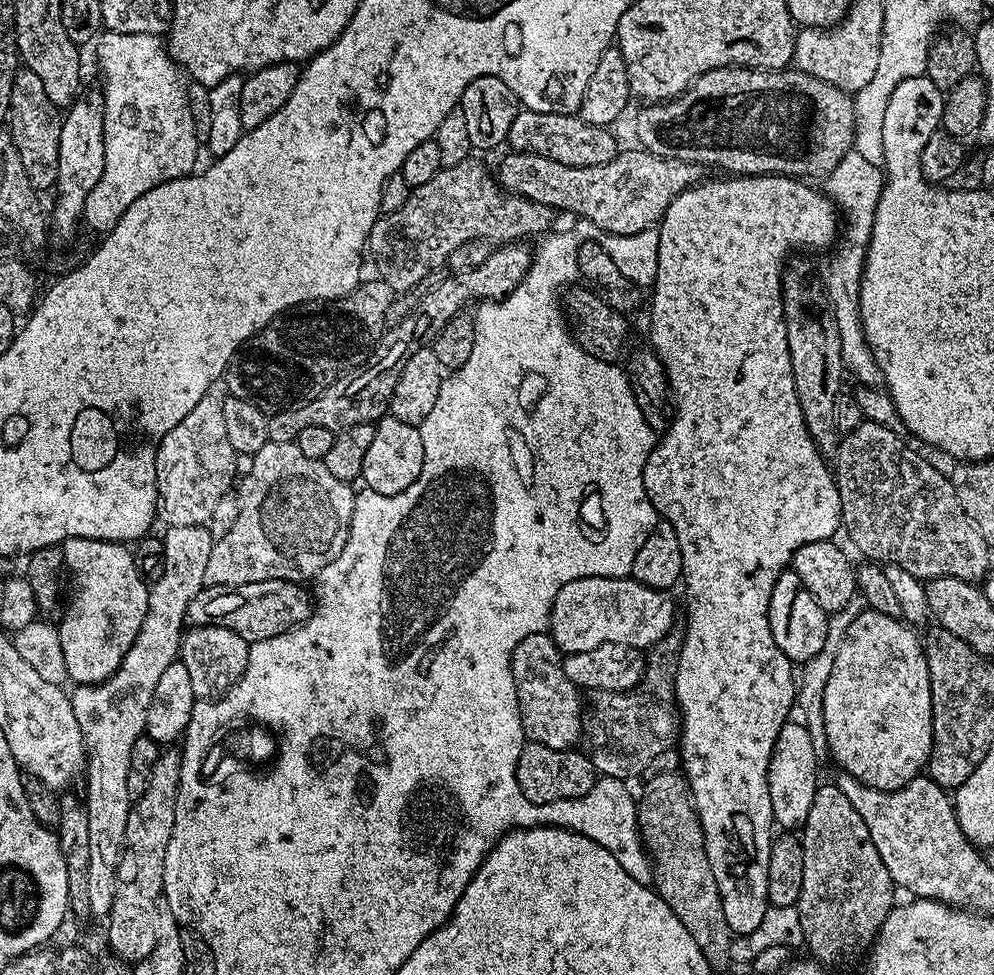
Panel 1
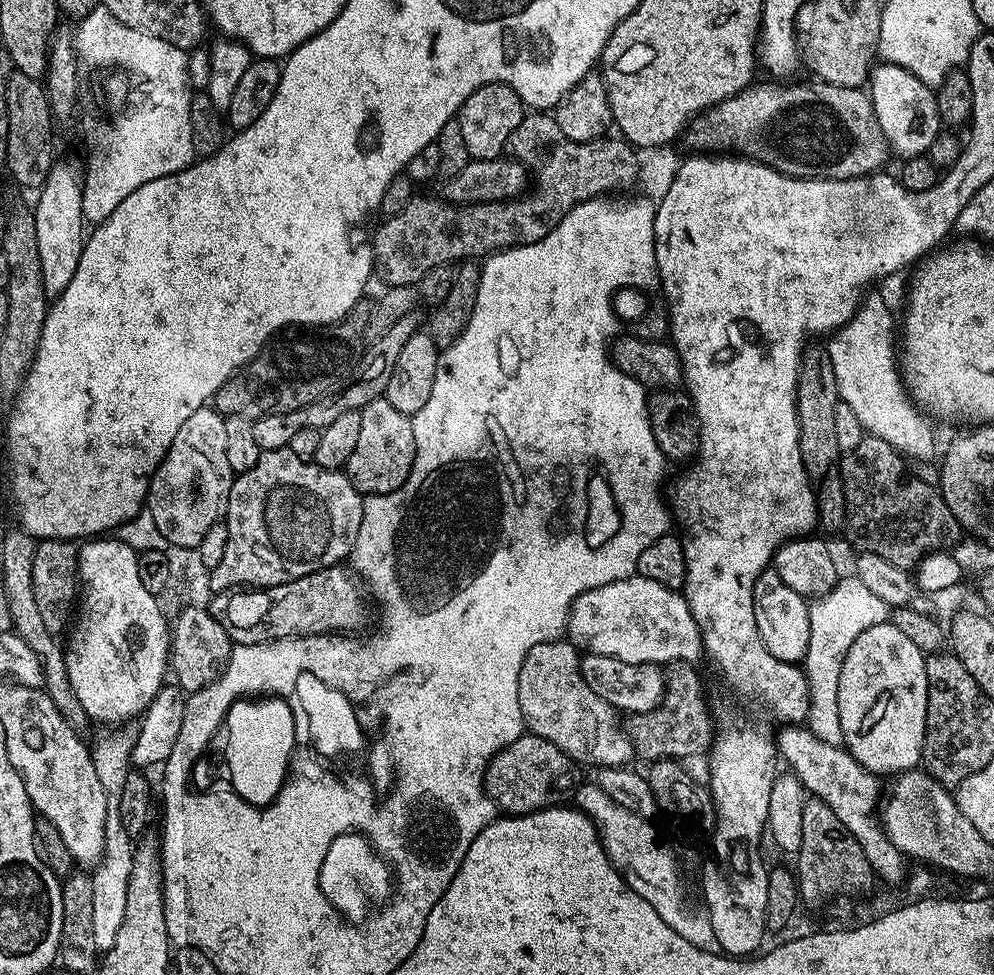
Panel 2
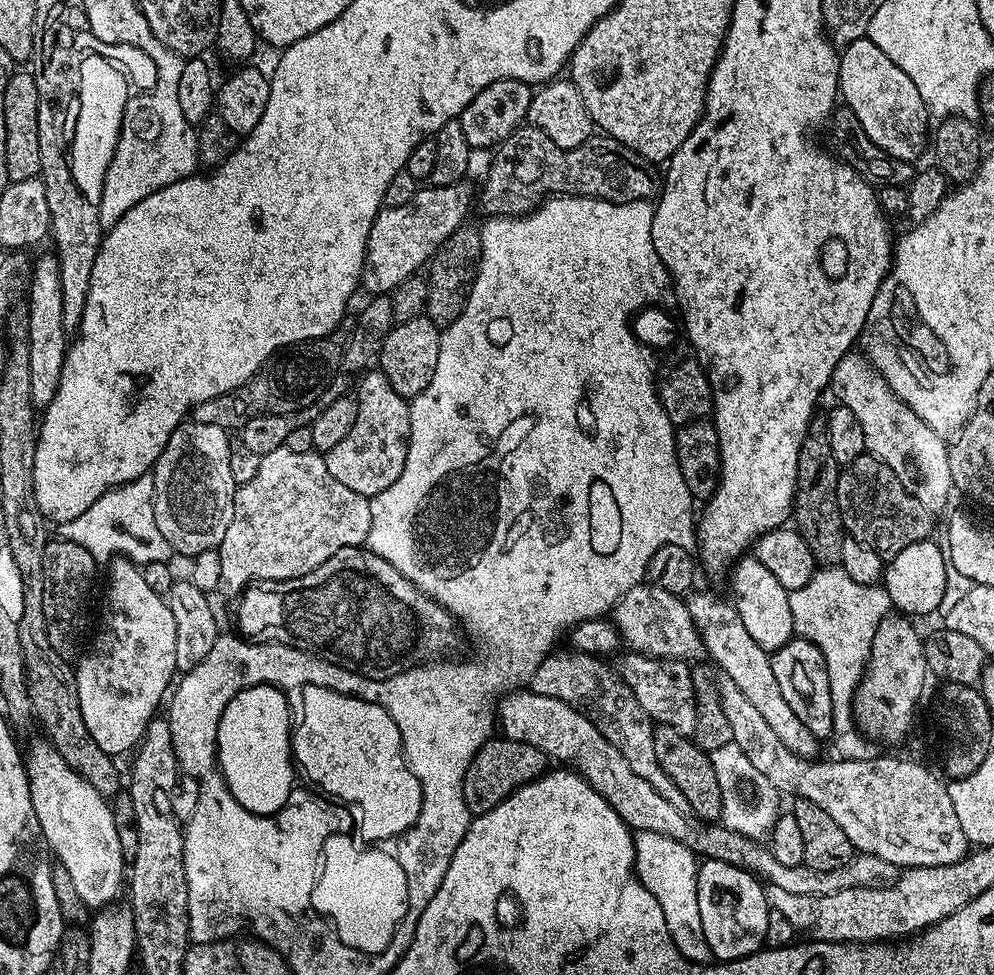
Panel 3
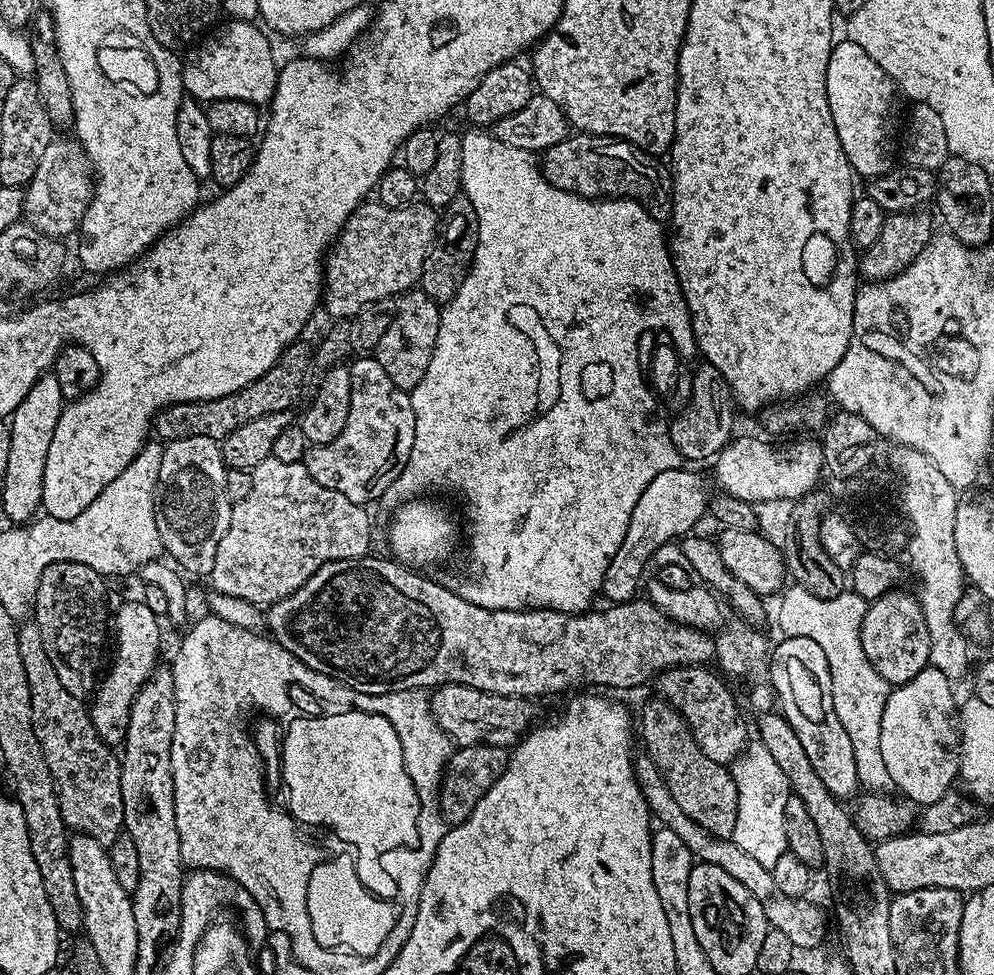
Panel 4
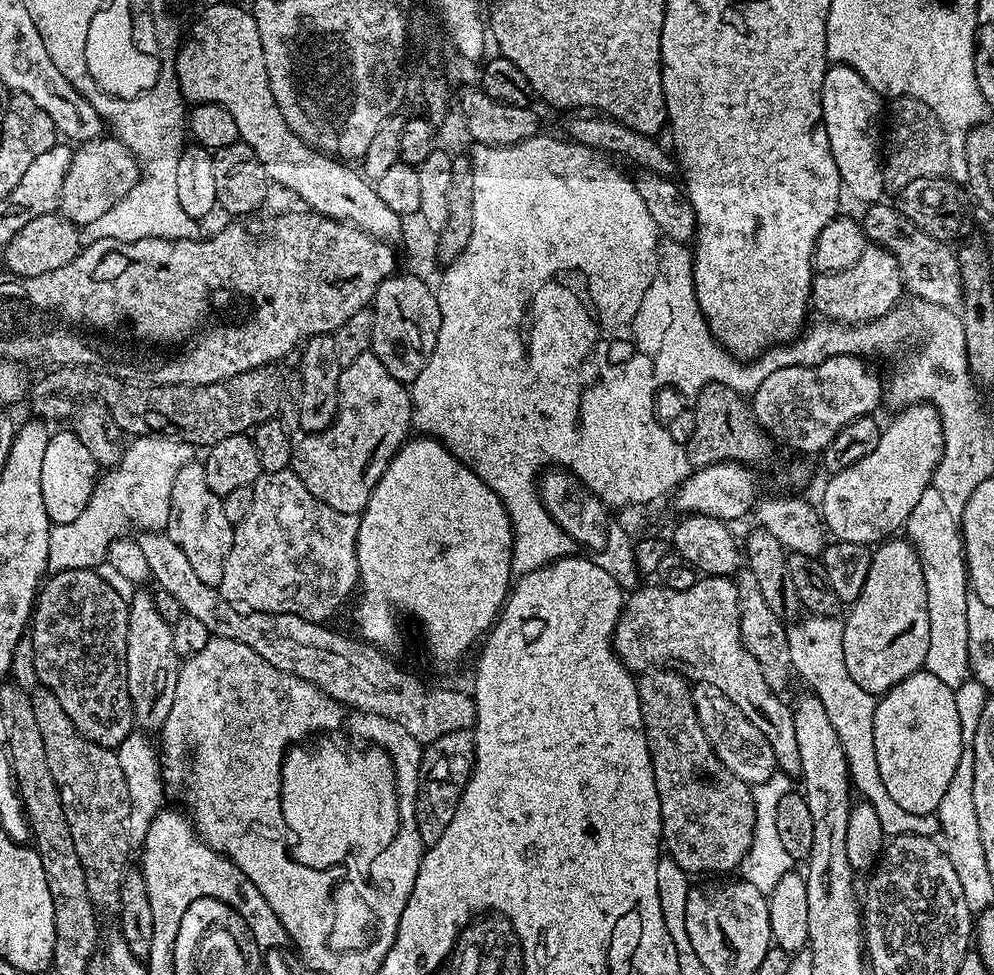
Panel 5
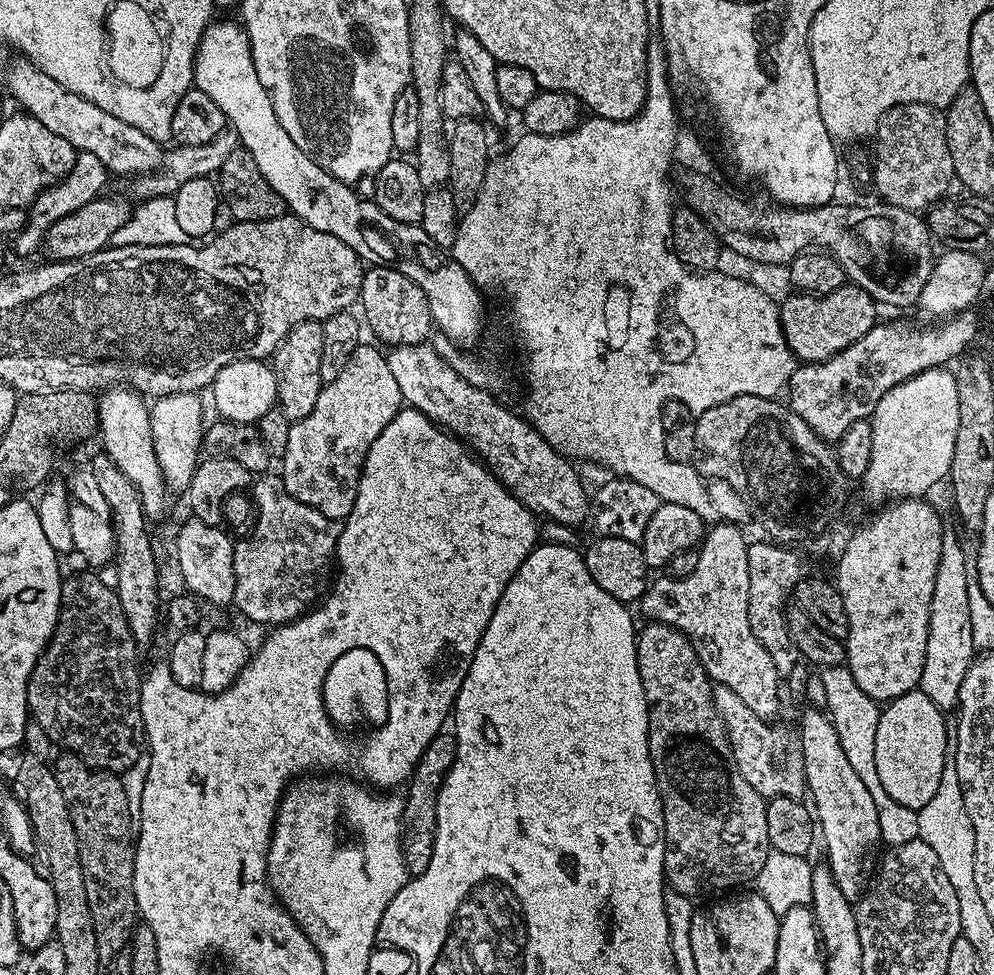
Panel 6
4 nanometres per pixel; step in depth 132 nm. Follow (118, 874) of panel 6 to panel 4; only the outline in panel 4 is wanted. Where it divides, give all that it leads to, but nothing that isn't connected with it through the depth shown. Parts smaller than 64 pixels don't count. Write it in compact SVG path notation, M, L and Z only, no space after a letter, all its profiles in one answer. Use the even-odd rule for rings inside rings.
M34 622L25 623L19 629L19 636L22 663L25 666L26 680L30 686L34 734L38 736L43 757L46 758L50 774L53 775L64 824L73 833L87 834L98 841L110 842L115 836L120 835L124 826L120 756L112 753L115 751L99 737L85 701L79 696L70 694L66 686L62 686L62 681L58 678L58 670L54 670L54 662L50 662L50 654L46 654L46 642L42 642L40 627Z

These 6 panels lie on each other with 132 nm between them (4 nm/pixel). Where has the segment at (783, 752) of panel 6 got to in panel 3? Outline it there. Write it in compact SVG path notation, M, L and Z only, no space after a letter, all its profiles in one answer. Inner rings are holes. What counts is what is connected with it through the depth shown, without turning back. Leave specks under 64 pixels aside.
M628 654L618 667L618 675L626 687L638 698L638 706L656 724L674 726L678 734L692 738L696 734L696 684L687 660L667 660L661 656Z

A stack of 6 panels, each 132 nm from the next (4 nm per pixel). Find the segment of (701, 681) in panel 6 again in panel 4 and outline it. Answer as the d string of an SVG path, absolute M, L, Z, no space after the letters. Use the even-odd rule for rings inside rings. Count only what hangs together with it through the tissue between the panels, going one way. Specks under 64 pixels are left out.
M648 700L640 716L638 712L638 732L644 735L643 751L658 766L670 794L674 794L674 802L682 806L682 814L698 822L711 836L731 837L738 817L738 786L734 786L732 773L725 765L702 754L702 746L698 746L682 714L665 700Z

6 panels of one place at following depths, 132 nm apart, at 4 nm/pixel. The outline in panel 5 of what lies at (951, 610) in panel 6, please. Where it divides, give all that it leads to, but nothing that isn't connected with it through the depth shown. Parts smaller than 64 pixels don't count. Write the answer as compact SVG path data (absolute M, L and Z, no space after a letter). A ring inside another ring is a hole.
M930 486L926 494L918 498L906 525L906 536L916 549L922 562L922 574L926 578L926 606L930 610L930 650L926 650L924 668L939 681L956 689L970 679L966 638L966 598L970 591L970 581L960 521L946 510L944 499L938 495L936 488Z

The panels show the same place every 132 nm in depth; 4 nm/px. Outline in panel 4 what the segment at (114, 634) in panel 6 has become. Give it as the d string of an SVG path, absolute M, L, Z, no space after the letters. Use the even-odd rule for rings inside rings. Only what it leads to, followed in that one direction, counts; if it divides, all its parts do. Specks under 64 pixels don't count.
M54 562L42 572L36 591L34 623L40 627L42 642L46 642L46 654L50 654L62 686L81 698L91 697L97 690L100 655L104 639L110 636L110 612L104 609L108 588L104 584L105 577L82 562Z

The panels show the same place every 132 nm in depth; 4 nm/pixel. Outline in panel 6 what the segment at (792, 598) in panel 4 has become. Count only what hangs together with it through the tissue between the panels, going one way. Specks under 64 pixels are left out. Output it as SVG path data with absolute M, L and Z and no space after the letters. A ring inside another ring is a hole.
M846 666L825 667L819 674L821 674L820 684L824 687L823 707L826 709L826 715L838 734L838 742L842 746L842 751L846 753L846 759L850 761L850 766L854 766L858 778L862 778L866 790L870 790L870 798L874 798L874 806L878 808L881 841L891 846L910 842L911 839L919 837L917 809L894 802L894 798L890 798L878 778L874 746L881 705L870 699L862 690L862 686L858 686L858 682L854 682L854 674Z

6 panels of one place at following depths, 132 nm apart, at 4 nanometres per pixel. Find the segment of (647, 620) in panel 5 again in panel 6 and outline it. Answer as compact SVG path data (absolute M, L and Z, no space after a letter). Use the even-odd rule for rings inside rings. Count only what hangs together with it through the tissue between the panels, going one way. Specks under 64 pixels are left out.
M713 523L705 531L694 574L677 580L667 574L661 575L661 580L653 579L640 597L638 607L649 621L678 629L694 646L709 680L734 690L758 718L772 722L780 712L782 678L774 670L766 646L750 630L749 541L739 531L735 524Z

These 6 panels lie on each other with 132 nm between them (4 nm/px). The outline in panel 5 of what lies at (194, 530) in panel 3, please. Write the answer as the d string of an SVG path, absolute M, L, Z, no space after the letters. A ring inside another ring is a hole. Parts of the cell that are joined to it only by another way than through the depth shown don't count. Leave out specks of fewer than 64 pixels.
M191 462L178 470L170 492L170 512L166 527L168 537L175 542L178 550L186 554L190 567L198 573L198 578L206 582L206 586L219 588L222 582L222 570L226 566L226 554L230 554L234 520L228 517L224 509L225 501L214 490L210 490L206 482L204 465Z

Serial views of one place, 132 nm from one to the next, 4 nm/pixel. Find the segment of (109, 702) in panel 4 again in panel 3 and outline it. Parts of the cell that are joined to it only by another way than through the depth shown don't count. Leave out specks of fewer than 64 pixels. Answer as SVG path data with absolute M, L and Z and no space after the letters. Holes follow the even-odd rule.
M117 557L108 568L106 612L90 650L76 662L74 671L86 730L103 753L118 758L139 745L160 700L171 687L170 680L176 674L177 631L167 601L147 585L137 565Z

